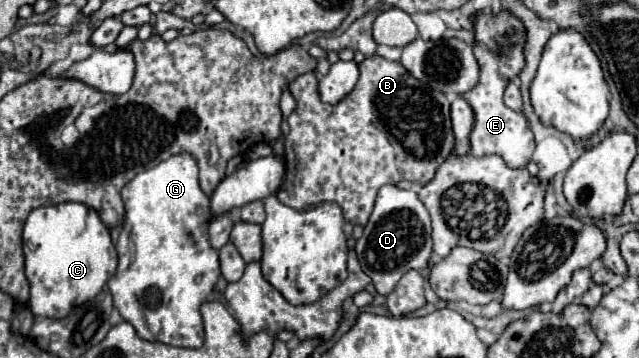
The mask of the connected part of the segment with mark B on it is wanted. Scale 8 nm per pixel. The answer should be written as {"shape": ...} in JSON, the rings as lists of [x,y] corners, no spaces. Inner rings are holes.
{"shape":[[[367,57],[359,65],[359,71],[361,77],[355,89],[337,105],[329,105],[319,99],[319,81],[315,73],[303,73],[289,83],[289,91],[297,107],[287,117],[289,133],[285,137],[285,177],[277,191],[277,199],[293,209],[309,209],[321,201],[337,203],[343,209],[345,221],[351,221],[353,225],[365,225],[369,221],[379,187],[389,183],[397,185],[403,179],[425,185],[433,179],[437,167],[449,157],[455,143],[449,119],[449,101],[443,93],[421,85],[421,81],[417,81],[401,63],[387,61],[383,57]]]}

